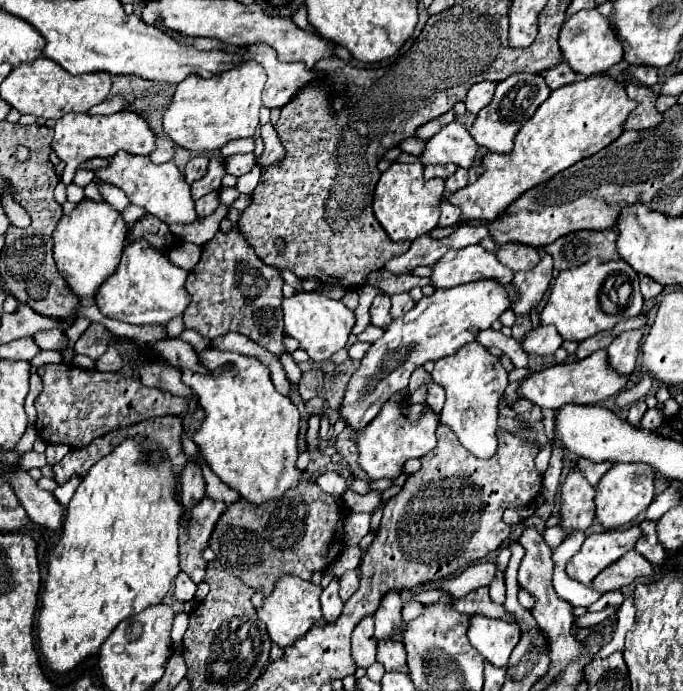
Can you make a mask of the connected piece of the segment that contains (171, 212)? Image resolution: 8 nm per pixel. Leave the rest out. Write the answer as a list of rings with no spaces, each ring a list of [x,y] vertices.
[[[118,152],[114,158],[110,158],[108,168],[100,168],[94,172],[96,178],[110,182],[118,188],[122,188],[128,196],[128,200],[136,206],[142,206],[148,214],[160,218],[166,224],[192,224],[198,222],[198,214],[194,210],[194,200],[190,194],[190,184],[184,182],[184,176],[178,172],[178,168],[172,162],[164,164],[152,164],[148,156]]]

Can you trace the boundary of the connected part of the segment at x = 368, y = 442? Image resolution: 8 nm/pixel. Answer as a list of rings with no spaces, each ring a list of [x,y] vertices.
[[[418,388],[416,392],[398,392],[394,394],[382,408],[380,414],[364,428],[364,430],[352,430],[350,426],[346,426],[340,432],[340,438],[348,438],[354,440],[358,446],[358,464],[360,468],[370,476],[370,480],[380,480],[380,478],[396,478],[402,474],[406,460],[410,458],[422,458],[424,454],[428,454],[434,446],[436,446],[436,424],[438,424],[438,414],[434,414],[430,408],[424,410],[422,418],[418,422],[410,422],[408,418],[404,418],[402,412],[402,400],[412,402],[426,402],[426,390]]]

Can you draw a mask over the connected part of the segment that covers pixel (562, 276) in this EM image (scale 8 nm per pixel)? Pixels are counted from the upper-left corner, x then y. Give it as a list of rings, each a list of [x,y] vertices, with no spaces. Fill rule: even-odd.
[[[592,258],[582,266],[576,266],[576,268],[570,268],[570,270],[564,270],[558,274],[558,278],[554,280],[552,296],[540,312],[540,324],[556,326],[562,340],[582,342],[582,340],[594,336],[596,332],[612,330],[614,324],[624,318],[632,318],[632,316],[640,314],[642,304],[644,304],[644,300],[642,300],[642,294],[638,288],[638,274],[624,260],[602,262],[598,258]],[[618,276],[626,276],[626,282],[630,284],[630,296],[626,298],[626,304],[620,304],[620,300],[616,300],[616,302],[610,300],[610,292],[616,290],[616,286],[618,286],[618,284],[614,284]]]

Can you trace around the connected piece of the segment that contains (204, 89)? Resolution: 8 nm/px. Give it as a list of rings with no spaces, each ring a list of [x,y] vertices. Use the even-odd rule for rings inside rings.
[[[240,62],[238,66],[218,72],[204,80],[196,74],[184,78],[178,84],[172,104],[164,114],[166,134],[182,148],[192,152],[220,150],[234,138],[248,138],[256,132],[258,110],[262,106],[262,88],[266,82],[264,68],[254,62]]]

